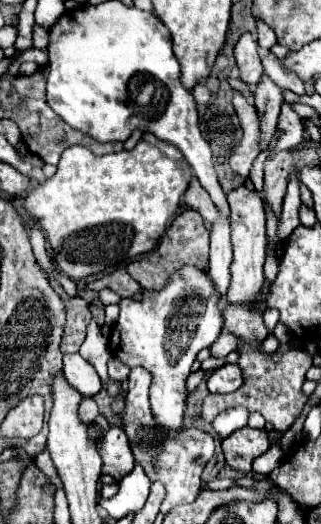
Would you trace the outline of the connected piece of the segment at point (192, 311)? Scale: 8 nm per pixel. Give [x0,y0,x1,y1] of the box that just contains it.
[110,266,222,430]

